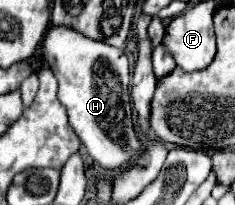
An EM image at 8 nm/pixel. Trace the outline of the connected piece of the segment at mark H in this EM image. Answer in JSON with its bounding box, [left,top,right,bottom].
[40,25,142,173]

